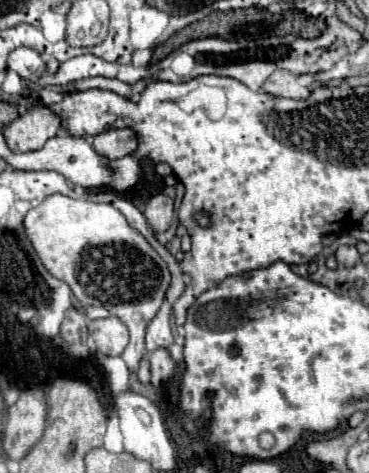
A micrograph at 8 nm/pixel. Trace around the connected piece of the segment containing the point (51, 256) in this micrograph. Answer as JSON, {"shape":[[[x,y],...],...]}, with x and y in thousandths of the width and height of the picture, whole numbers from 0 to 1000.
{"shape":[[[136,412],[65,455],[70,497],[114,560],[179,594],[222,645],[276,645],[352,696],[352,725],[325,751],[352,784],[374,784],[396,751],[390,700],[428,662],[461,603],[461,573],[407,514],[363,488],[336,455],[287,429]]]}

